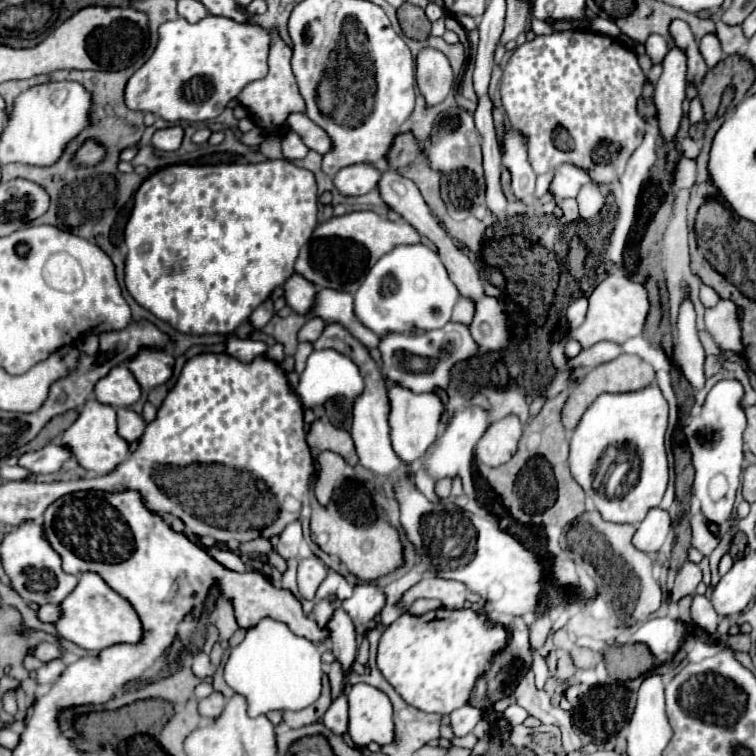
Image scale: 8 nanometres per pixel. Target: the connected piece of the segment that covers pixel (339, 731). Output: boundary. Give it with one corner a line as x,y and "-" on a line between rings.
339,694
323,716
323,724
339,738
347,734
347,696

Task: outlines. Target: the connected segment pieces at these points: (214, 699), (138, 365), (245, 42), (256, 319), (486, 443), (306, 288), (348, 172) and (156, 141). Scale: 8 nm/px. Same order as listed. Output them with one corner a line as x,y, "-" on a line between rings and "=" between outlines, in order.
213,692
207,698
199,700
199,714
205,718
217,718
225,706
225,698
221,692
=
141,350
137,358
127,362
127,366
143,390
153,390
173,376
173,358
163,350
=
205,16
197,24
189,24
185,18
177,18
159,26
159,40
151,58
127,80
125,104
129,110
153,112
167,122
203,122
217,118
229,100
233,100
243,86
267,76
269,32
259,24
239,24
223,16
=
267,300
255,310
255,314
251,316
251,324
263,326
263,324
267,324
267,318
271,318
271,316
273,316
273,308
271,308
271,300
=
513,414
493,422
479,440
475,448
475,458
487,466
505,464
515,454
521,434
523,434
523,424
=
293,274
291,278
287,278
287,282
283,284
285,288
285,300
287,304
301,316
305,316
311,306
313,306
313,300
315,300
315,294
317,294
317,288
305,280
303,276
299,274
=
357,164
343,168
335,178
333,184
343,196
361,196
377,188
379,170
371,164
=
171,126
157,130
153,134
153,146
161,152
175,152
181,146
183,140
183,128
181,126

